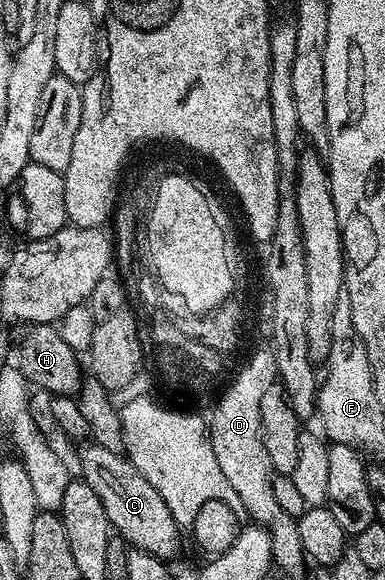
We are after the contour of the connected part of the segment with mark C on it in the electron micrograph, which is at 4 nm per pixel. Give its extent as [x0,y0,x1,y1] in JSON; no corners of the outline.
[79,443,182,563]

